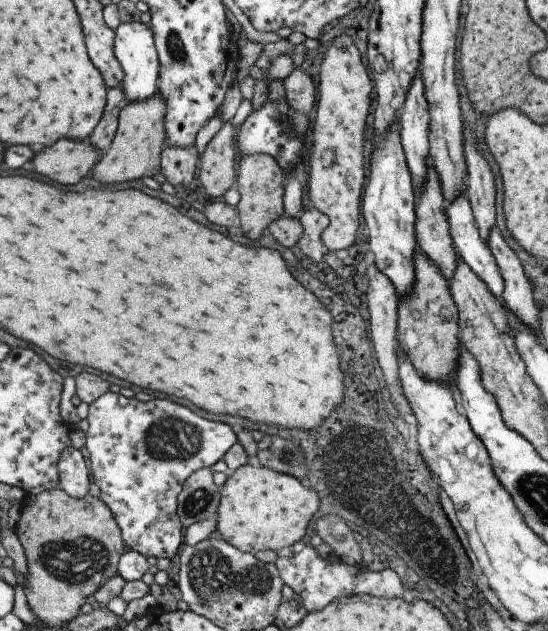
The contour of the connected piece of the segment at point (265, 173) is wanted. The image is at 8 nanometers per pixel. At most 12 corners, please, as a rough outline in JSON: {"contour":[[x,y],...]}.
{"contour":[[240,154],[234,206],[251,242],[284,215],[284,175],[267,154]]}

